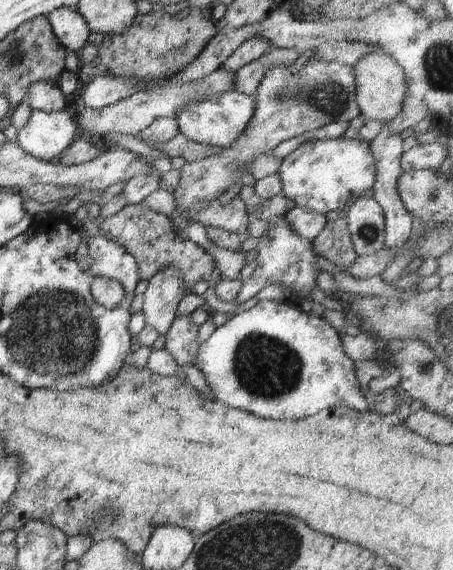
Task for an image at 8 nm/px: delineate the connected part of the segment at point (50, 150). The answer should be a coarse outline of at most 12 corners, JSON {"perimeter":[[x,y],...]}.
{"perimeter":[[65,109],[31,110],[18,146],[51,161],[80,134]]}

